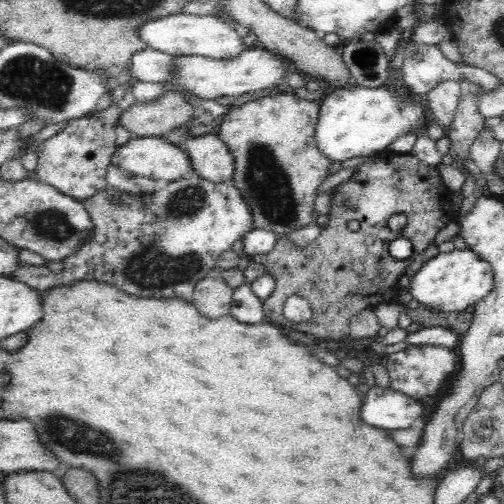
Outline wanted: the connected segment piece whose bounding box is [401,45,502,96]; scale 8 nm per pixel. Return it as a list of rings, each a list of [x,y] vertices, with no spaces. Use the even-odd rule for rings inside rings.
[[[408,45],[405,51],[405,61],[401,70],[405,90],[412,92],[414,96],[427,96],[436,88],[436,84],[444,80],[453,80],[466,88],[493,89],[499,86],[500,82],[495,76],[482,68],[476,68],[464,63],[448,60],[439,50],[438,46]]]

